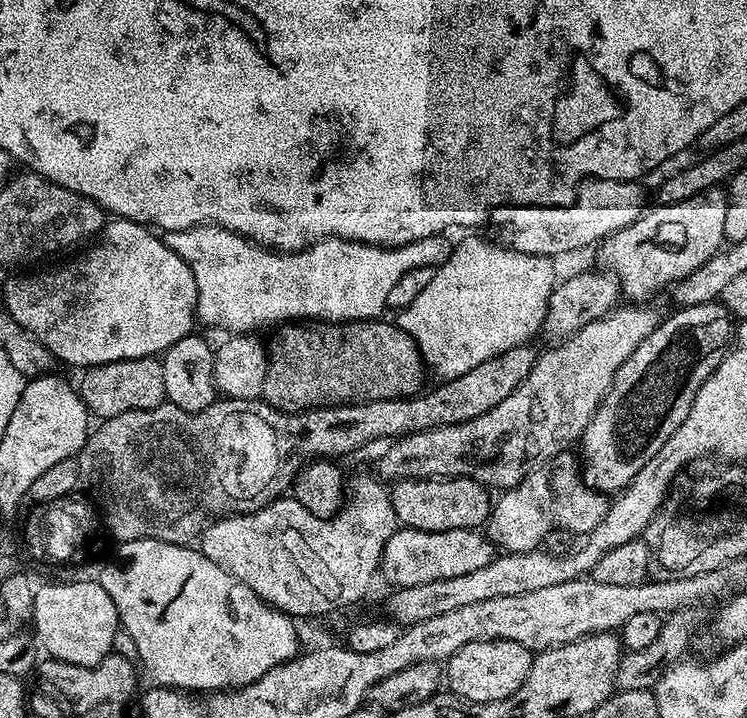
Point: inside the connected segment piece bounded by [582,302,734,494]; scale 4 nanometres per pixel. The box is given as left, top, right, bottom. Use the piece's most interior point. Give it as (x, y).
(653, 390)

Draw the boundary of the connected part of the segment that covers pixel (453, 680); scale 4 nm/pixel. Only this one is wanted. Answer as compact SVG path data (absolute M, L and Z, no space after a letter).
M487 640L470 642L462 646L446 661L446 684L449 684L451 695L470 702L494 702L514 694L526 674L532 669L533 651L518 642L509 640Z

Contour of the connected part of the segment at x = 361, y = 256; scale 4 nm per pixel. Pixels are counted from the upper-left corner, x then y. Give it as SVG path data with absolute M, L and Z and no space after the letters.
M198 224L194 228L186 230L174 230L173 232L163 233L162 239L166 246L170 246L170 250L174 250L174 254L178 254L178 258L182 258L182 262L186 262L186 266L190 266L190 270L194 274L194 282L198 290L198 298L196 299L196 315L199 323L202 325L209 324L212 328L225 328L228 334L252 334L263 324L272 324L271 326L279 326L285 322L347 322L349 320L374 320L385 315L388 303L386 297L390 295L391 288L398 283L398 278L402 278L402 274L407 274L410 270L418 270L419 268L439 268L442 262L446 262L446 258L450 258L454 244L448 241L447 235L441 234L431 236L430 238L418 238L418 242L410 242L404 244L400 248L381 248L379 244L363 244L357 240L319 240L317 244L311 244L307 250L303 252L277 252L261 248L259 244L254 244L244 236L238 235L225 228L219 228L217 224Z

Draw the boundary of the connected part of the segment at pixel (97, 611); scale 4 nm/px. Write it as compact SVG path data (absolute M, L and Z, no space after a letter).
M95 579L41 583L34 594L30 624L36 627L34 636L39 647L44 647L51 659L74 662L74 666L94 666L102 662L113 651L116 632L118 636L121 631L114 598L110 598Z

